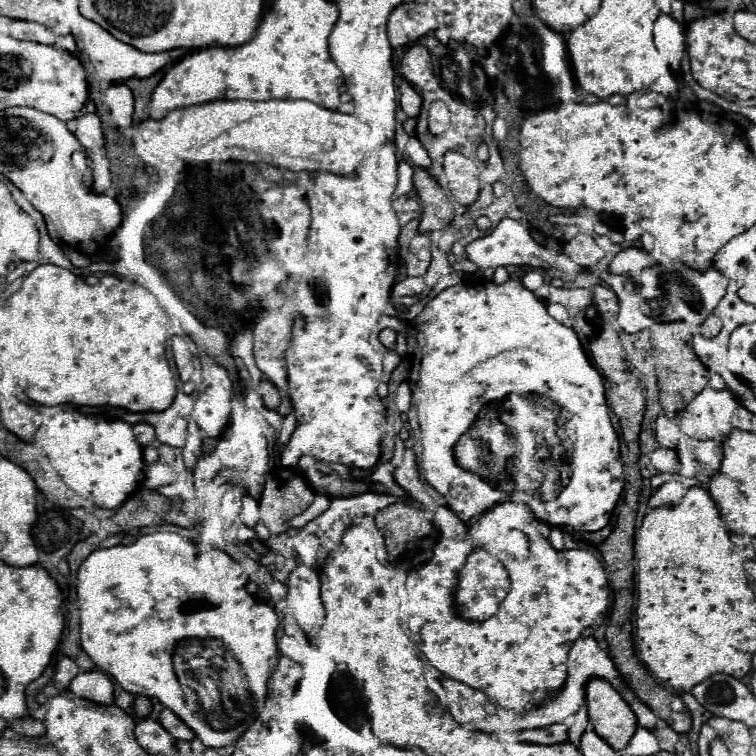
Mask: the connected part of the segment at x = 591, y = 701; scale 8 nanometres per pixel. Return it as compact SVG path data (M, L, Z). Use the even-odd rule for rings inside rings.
M597 676L587 680L585 700L589 724L595 734L607 740L617 752L621 752L637 730L637 718L629 704L605 678Z

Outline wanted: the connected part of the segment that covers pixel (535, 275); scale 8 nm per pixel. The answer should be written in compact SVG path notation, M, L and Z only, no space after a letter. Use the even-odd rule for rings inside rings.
M529 270L529 272L525 272L525 274L523 274L521 284L523 284L527 290L535 292L535 290L543 284L543 276L541 276L539 272L535 272L535 270Z

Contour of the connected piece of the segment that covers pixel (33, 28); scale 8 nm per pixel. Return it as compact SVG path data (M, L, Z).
M29 20L9 22L9 34L15 36L17 40L31 40L37 44L47 44L47 46L55 44L55 34L49 28L45 28L37 22L29 22Z

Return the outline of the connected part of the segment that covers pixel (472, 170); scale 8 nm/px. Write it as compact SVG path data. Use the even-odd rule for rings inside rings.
M447 152L443 158L443 176L447 180L449 198L471 204L479 190L477 164L459 152Z

